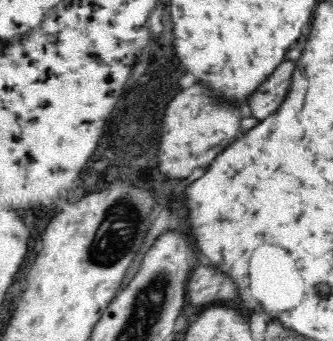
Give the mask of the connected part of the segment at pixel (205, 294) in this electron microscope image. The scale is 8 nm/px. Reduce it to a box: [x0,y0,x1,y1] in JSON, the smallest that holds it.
[186,266,238,313]

